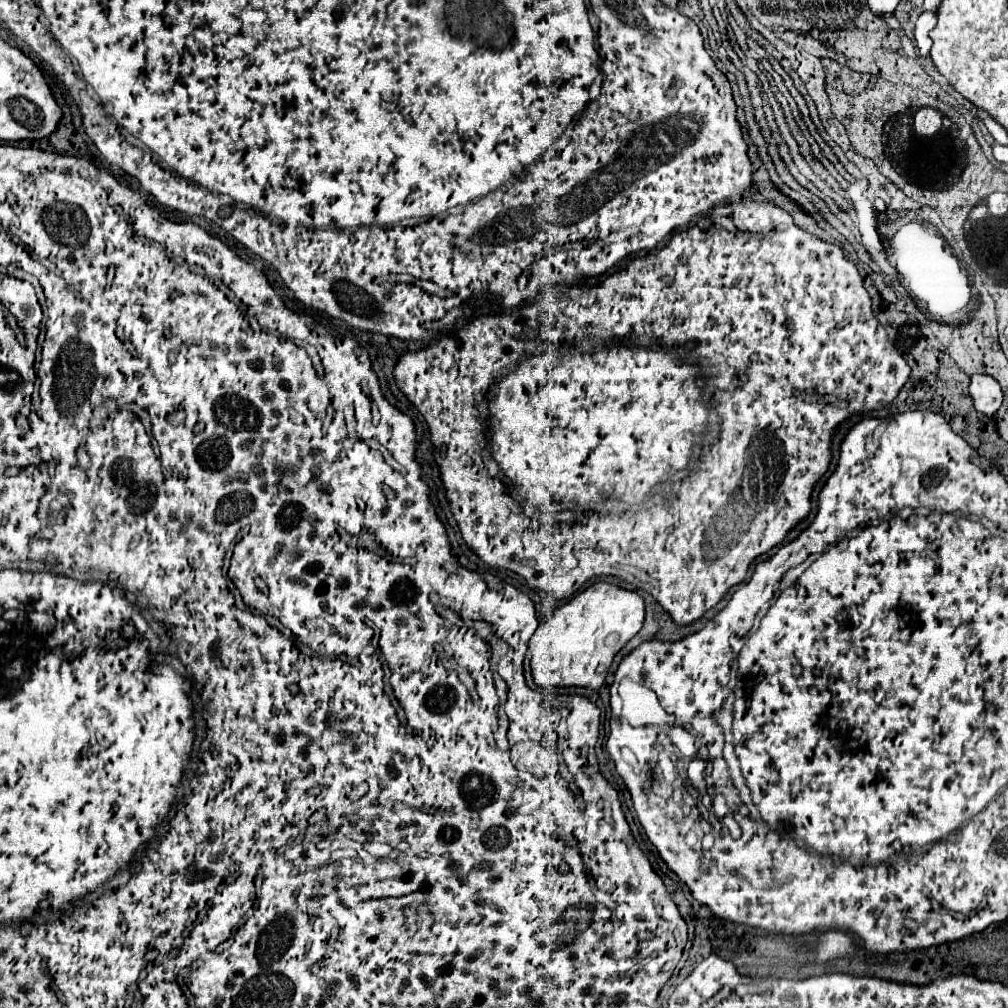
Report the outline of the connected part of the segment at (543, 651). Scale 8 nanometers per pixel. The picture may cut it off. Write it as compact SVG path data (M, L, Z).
M599 582L595 586L589 586L585 592L571 598L571 602L559 606L553 612L553 618L541 622L535 634L531 636L529 652L531 652L531 668L533 668L535 684L543 690L557 686L599 690L605 682L605 676L613 664L615 654L641 630L643 618L645 618L645 604L637 592L611 586L609 582Z

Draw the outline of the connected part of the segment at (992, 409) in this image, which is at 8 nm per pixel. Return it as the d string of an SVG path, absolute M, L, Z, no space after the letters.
M973 374L969 384L969 394L973 398L973 406L977 412L993 418L995 412L1001 408L1003 392L999 382L987 374Z

